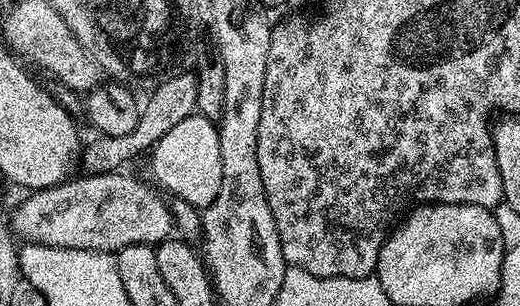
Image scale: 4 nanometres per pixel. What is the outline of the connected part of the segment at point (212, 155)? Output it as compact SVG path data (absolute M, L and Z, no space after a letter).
M195 112L191 118L180 120L158 141L152 151L154 157L154 178L166 190L171 190L185 205L205 208L216 200L218 189L222 183L222 157L220 156L220 140L218 126L213 121L203 118Z

